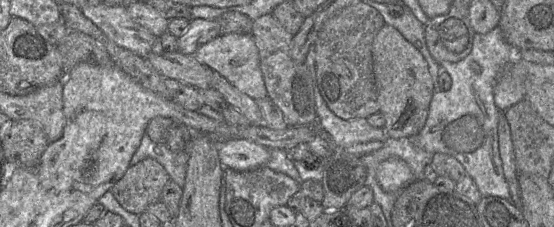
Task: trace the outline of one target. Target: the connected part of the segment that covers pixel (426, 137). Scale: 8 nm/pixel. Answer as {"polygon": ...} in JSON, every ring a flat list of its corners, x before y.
{"polygon":[[499,25,486,34,475,33,472,50,464,59,458,62,439,63,452,79,451,88,447,91,441,89,434,91,424,127,417,135,409,137,413,138,417,147,430,154,443,153,459,161,476,183,482,196,495,196,507,200,510,200,510,191,504,177,498,143,498,123,501,111,494,102,494,87,505,66,515,58,519,58,516,56,516,49,504,39]]}

